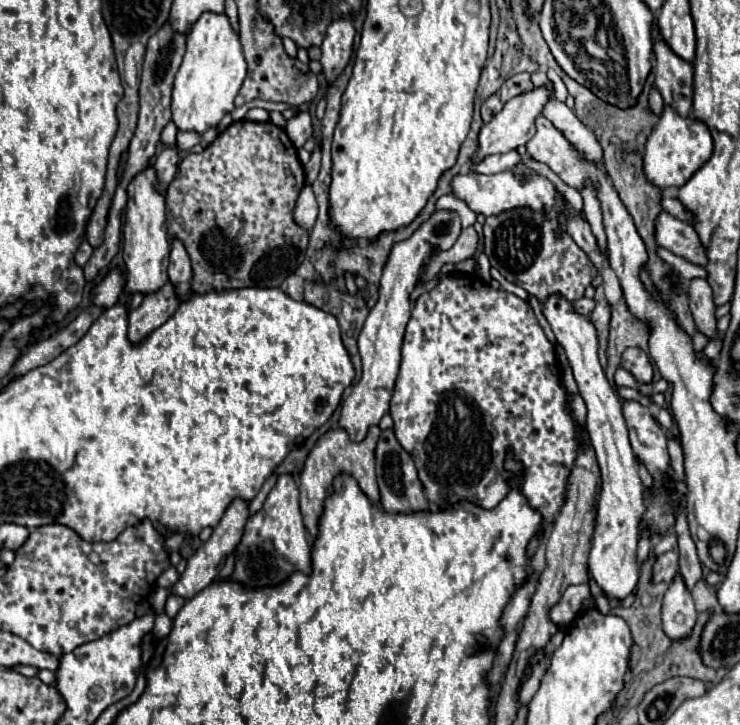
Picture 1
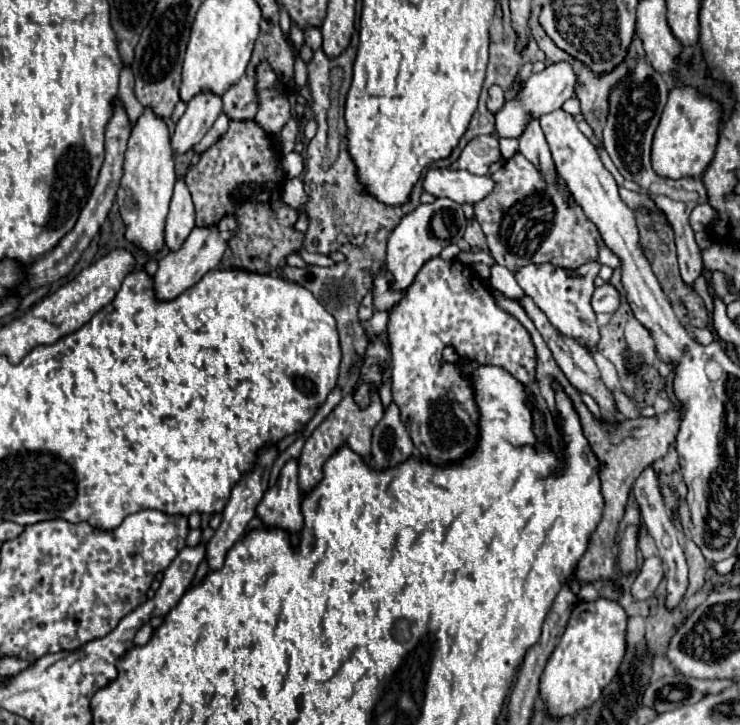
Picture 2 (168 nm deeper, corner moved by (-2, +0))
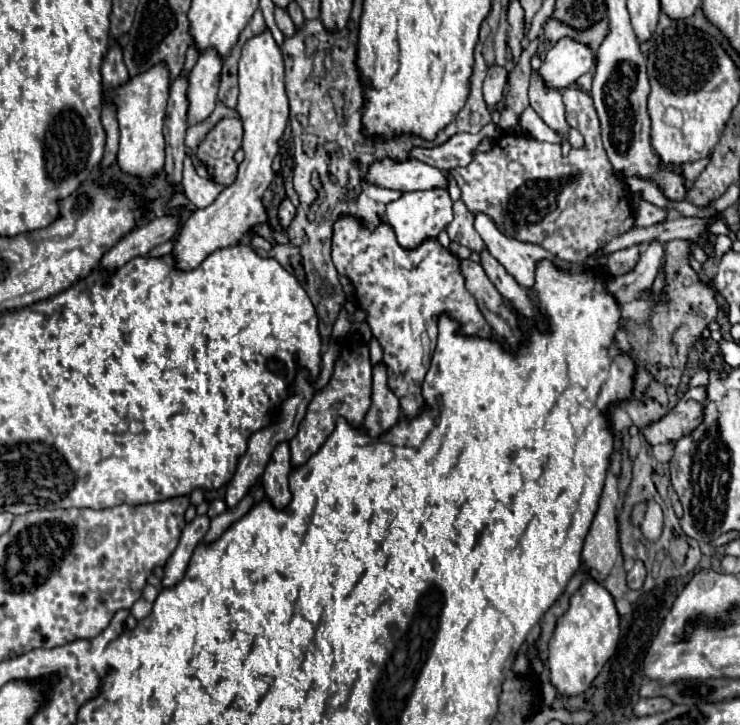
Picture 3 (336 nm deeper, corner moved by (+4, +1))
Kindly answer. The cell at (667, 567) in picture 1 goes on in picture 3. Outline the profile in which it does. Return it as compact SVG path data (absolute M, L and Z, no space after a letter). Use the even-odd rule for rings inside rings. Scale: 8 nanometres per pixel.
M636 560L634 566L628 572L628 588L630 590L640 590L646 580L646 566L642 560Z

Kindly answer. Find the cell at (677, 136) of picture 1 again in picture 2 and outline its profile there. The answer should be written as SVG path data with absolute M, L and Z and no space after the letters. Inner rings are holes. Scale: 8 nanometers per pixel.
M692 85L672 87L652 143L652 167L662 177L698 177L714 159L720 133L722 105Z

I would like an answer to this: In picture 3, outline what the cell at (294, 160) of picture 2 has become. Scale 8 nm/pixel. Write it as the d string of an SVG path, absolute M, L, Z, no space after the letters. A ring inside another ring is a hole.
M270 32L250 38L242 48L240 68L238 68L240 96L238 114L244 122L244 162L238 168L238 178L232 186L220 192L220 196L206 208L194 210L188 220L180 226L174 238L172 258L178 270L198 268L214 250L238 244L248 230L256 224L268 222L268 210L264 208L264 192L274 180L272 158L278 152L278 140L288 124L288 96L284 92L284 60Z

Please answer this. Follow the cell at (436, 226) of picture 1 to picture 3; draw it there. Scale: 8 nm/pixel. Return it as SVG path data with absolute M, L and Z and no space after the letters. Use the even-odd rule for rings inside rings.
M440 188L430 192L404 192L400 200L386 204L384 218L392 226L398 244L406 250L414 250L428 238L438 238L438 234L448 228L452 222L452 200L448 192Z

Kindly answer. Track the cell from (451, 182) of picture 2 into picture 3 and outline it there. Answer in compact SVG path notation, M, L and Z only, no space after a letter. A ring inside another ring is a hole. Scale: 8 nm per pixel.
M382 160L378 164L372 164L368 182L380 188L394 188L400 192L432 190L432 188L448 190L446 172L422 164L420 160L408 160L402 164L392 160Z

